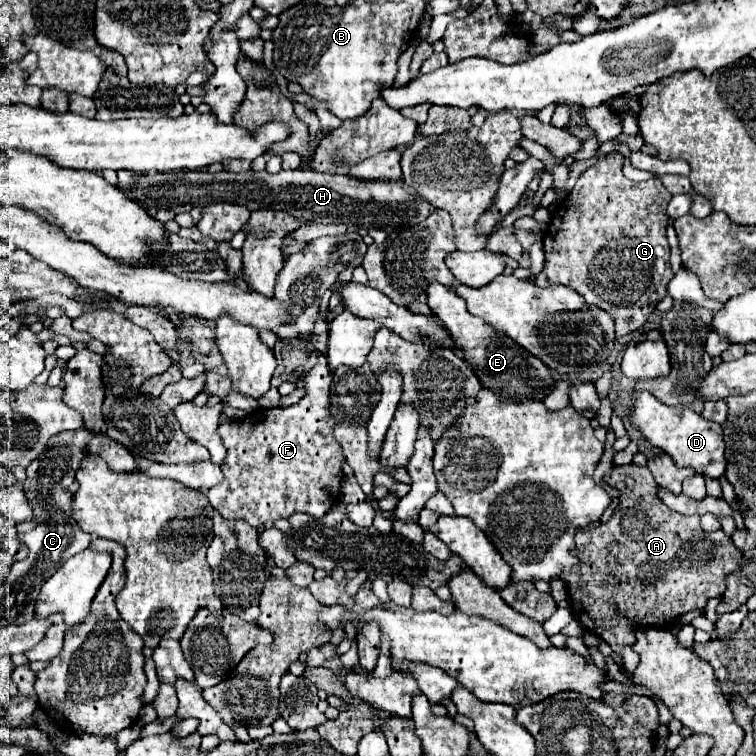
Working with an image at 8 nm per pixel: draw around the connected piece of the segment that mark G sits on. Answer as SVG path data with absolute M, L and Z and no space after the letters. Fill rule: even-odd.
M612 152L578 176L574 190L556 206L548 230L544 232L542 244L546 264L536 278L536 284L542 288L552 284L570 286L574 290L580 288L580 294L588 304L618 304L608 308L608 314L612 314L616 322L616 336L630 334L646 324L656 304L668 294L666 286L674 276L668 264L670 250L666 246L666 206L672 194L662 186L658 176L648 182L630 182L622 174L622 164L624 156L620 152Z

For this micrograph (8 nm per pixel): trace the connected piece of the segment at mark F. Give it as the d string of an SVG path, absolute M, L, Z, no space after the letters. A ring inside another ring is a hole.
M318 354L316 366L304 374L304 386L308 394L294 406L288 408L272 408L272 410L256 410L246 418L234 422L224 420L218 426L218 436L222 438L228 454L222 464L224 480L208 490L212 506L220 512L224 520L244 520L252 528L262 526L268 520L288 518L294 512L304 512L314 518L324 516L338 500L340 482L342 482L342 448L332 436L332 428L336 424L330 414L330 384L332 372L328 368L326 356Z

